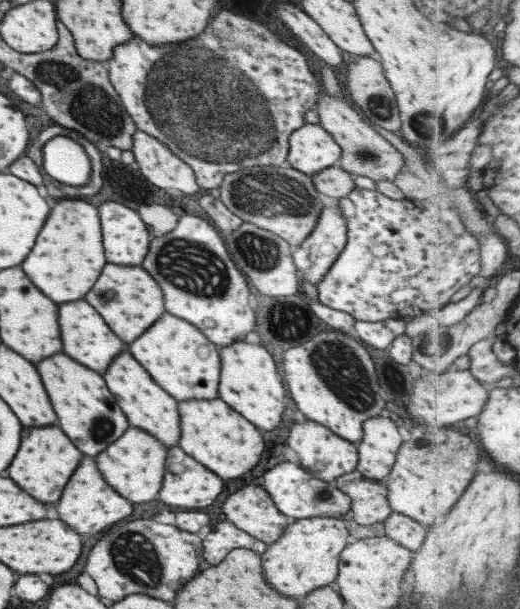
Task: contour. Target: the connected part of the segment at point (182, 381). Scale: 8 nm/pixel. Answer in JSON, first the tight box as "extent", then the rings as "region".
{"extent":[128,313,219,402],"region":[[[162,313],[136,341],[128,345],[132,357],[148,371],[154,383],[177,402],[186,399],[209,400],[217,397],[219,348],[212,345],[196,327],[174,315]]]}

